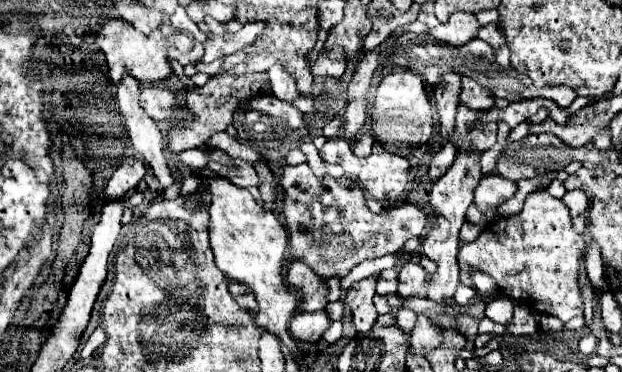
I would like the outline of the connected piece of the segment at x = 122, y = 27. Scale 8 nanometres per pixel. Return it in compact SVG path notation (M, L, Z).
M109 19L101 27L113 29L113 33L97 33L97 45L105 53L110 70L109 77L115 84L121 81L124 73L131 73L139 81L155 83L155 85L161 83L161 79L173 79L173 69L167 63L167 53L163 53L163 51L167 51L169 41L163 39L159 33L157 33L157 37L141 37L139 31L125 19Z

